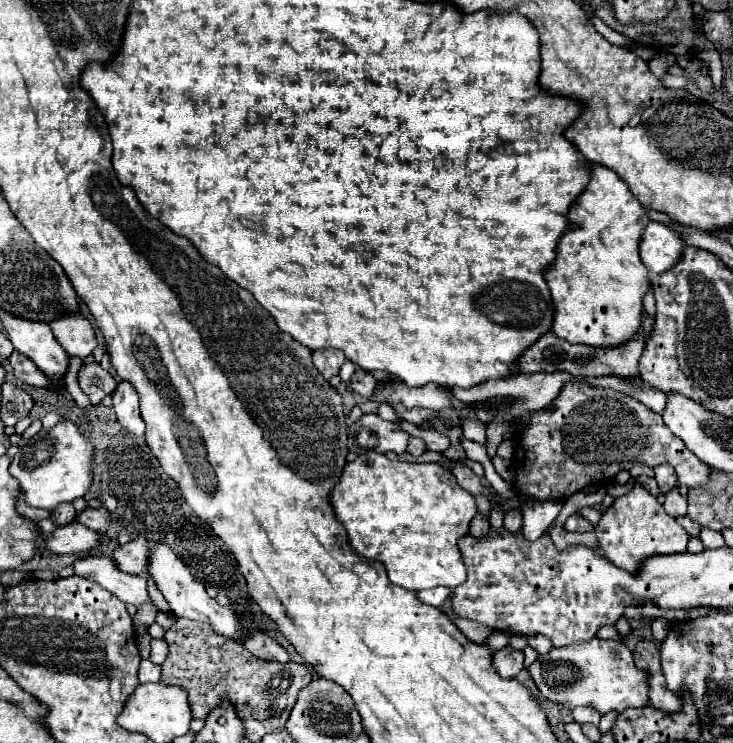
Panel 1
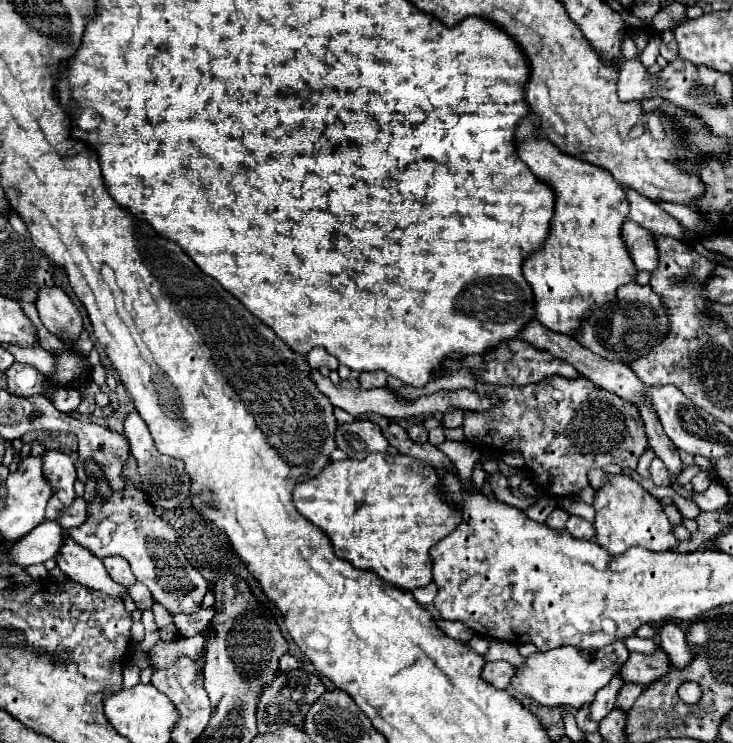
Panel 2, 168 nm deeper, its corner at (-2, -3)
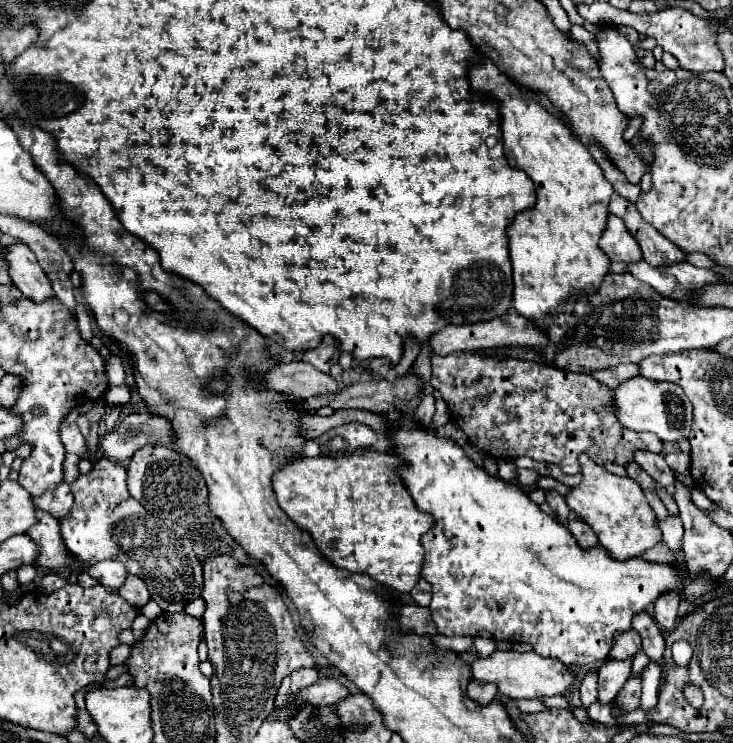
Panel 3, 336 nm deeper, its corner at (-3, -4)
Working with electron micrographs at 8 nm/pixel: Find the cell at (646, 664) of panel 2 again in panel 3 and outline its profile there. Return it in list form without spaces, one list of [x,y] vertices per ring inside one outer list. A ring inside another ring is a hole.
[[[631,629],[627,633],[619,633],[619,639],[615,641],[615,647],[609,655],[613,659],[633,659],[637,651],[641,651],[641,637],[635,629]]]

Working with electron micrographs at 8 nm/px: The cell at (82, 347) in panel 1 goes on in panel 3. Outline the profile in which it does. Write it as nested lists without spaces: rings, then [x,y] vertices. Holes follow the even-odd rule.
[[[25,243],[9,245],[5,259],[9,261],[9,275],[15,287],[25,297],[29,297],[31,301],[45,301],[47,297],[55,297],[51,279]]]

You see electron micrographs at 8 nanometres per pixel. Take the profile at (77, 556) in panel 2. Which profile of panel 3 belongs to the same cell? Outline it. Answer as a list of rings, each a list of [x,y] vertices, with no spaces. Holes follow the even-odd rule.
[[[37,509],[37,523],[33,525],[33,529],[29,529],[27,535],[37,545],[41,545],[37,565],[45,569],[69,569],[71,573],[81,571],[81,565],[77,565],[73,557],[65,553],[65,543],[61,541],[61,525],[53,515]]]

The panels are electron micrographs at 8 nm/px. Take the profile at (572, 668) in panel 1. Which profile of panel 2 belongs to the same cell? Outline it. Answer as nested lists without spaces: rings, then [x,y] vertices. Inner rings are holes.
[[[624,642],[608,644],[608,648],[600,648],[600,652],[584,652],[578,648],[554,648],[550,652],[536,652],[526,658],[522,666],[516,666],[516,672],[510,684],[524,696],[532,698],[542,706],[566,706],[578,710],[582,704],[592,702],[596,692],[612,680],[628,660],[628,650]]]

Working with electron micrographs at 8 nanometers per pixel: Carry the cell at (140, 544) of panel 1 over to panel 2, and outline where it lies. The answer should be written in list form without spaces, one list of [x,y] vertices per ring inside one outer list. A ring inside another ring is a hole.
[[[110,556],[110,558],[104,558],[102,562],[104,562],[108,574],[112,576],[112,580],[118,582],[120,586],[130,588],[130,586],[136,582],[136,578],[132,576],[130,564],[128,564],[124,558],[120,558],[120,556],[118,556],[118,558],[116,558],[116,556]]]

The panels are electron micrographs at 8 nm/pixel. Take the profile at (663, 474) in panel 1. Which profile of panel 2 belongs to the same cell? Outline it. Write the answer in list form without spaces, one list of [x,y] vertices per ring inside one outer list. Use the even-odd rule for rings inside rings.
[[[660,458],[652,460],[652,464],[650,464],[650,478],[654,480],[656,486],[670,486],[668,470],[664,468],[664,462]]]

